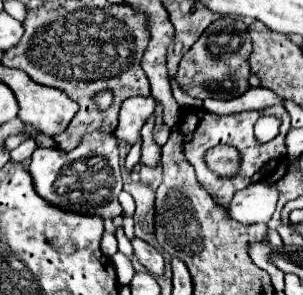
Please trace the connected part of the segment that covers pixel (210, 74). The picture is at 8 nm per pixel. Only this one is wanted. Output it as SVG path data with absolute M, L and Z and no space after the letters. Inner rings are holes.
M220 17L206 27L202 37L184 53L180 69L176 75L178 85L198 99L234 99L250 89L250 65L248 57L252 53L252 39L248 37L248 27L240 17Z

